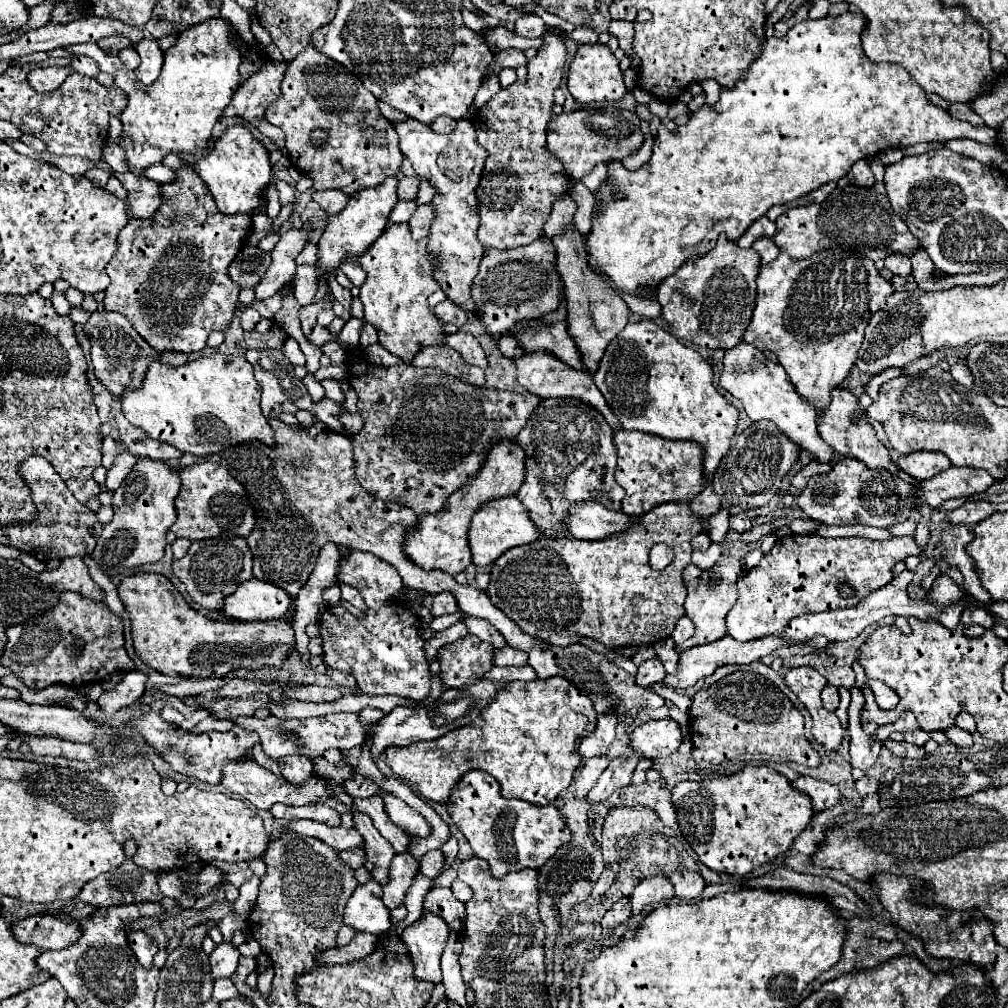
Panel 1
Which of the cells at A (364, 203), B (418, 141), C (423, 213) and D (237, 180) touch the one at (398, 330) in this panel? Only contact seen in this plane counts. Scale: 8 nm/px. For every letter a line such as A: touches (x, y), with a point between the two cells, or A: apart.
A: touches (373, 241)
B: touches (434, 264)
C: touches (411, 234)
D: apart

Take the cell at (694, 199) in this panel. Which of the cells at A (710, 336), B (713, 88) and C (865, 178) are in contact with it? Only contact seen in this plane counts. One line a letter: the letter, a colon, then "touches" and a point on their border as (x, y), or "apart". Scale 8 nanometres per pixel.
A: touches (694, 256)
B: touches (717, 99)
C: touches (853, 164)

